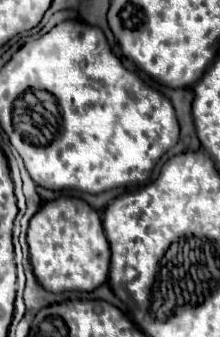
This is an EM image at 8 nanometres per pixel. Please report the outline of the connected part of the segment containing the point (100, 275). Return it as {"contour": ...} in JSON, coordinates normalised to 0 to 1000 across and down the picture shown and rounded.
{"contour":[[[282,582],[236,599],[209,599],[136,653],[127,724],[155,819],[227,866],[409,866],[473,843],[491,825],[500,730],[473,700],[455,641],[409,605],[364,588]]]}

